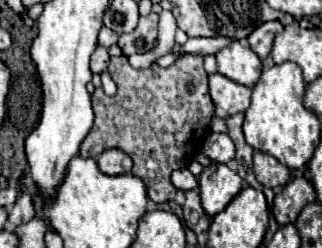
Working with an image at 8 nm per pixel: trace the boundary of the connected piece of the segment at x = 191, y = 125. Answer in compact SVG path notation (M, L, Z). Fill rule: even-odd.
M185 55L179 57L173 65L161 67L153 63L147 69L133 69L127 61L127 57L111 57L109 63L109 75L117 85L117 93L113 97L107 97L101 89L95 89L93 93L93 111L95 111L95 125L91 133L81 143L81 157L97 157L99 153L111 147L125 151L133 159L133 175L141 177L151 201L165 203L173 201L177 189L171 183L171 171L179 167L187 167L201 147L205 131L209 131L209 123L213 117L213 101L209 97L207 89L207 73L203 69L203 57L201 55ZM185 81L193 81L195 93L189 93L185 87Z

